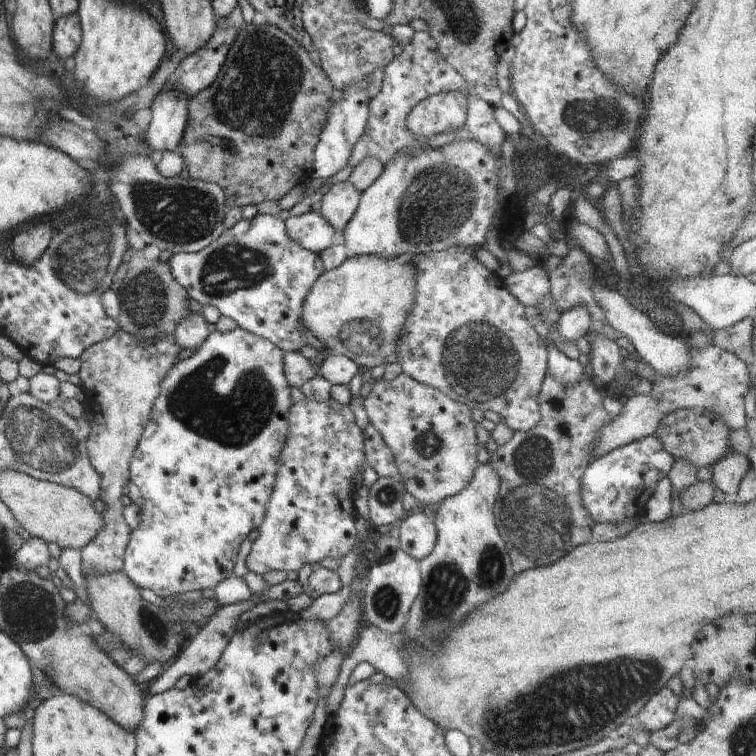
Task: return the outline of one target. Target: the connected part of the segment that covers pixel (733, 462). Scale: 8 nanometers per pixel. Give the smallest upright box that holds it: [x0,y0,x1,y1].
[711,451,751,495]

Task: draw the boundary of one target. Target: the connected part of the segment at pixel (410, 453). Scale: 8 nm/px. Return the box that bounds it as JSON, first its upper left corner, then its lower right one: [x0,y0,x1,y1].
[363,373,479,507]

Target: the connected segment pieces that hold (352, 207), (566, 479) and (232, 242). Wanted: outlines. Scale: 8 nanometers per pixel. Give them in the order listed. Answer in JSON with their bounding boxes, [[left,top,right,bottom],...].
[[320,180,359,243],[489,374,611,574],[167,213,323,352]]

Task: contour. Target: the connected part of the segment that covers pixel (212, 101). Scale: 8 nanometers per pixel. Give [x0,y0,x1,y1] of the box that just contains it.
[179,24,340,209]

